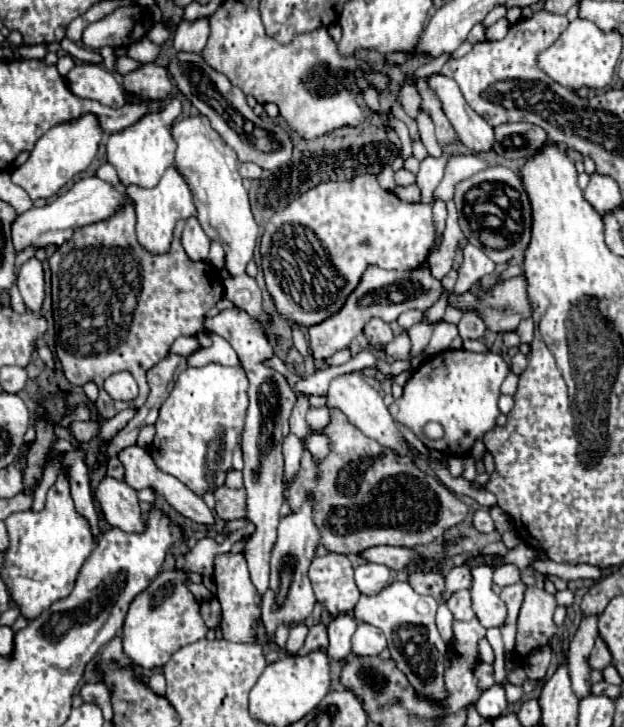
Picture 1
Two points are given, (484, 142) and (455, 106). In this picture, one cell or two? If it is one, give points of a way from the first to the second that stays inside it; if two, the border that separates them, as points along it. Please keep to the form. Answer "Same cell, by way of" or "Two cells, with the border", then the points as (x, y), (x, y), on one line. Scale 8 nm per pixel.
Same cell, by way of (469, 127)

